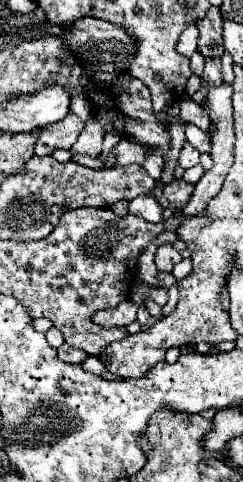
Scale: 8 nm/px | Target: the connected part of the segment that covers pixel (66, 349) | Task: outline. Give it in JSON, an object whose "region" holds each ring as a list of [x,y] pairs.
{"region":[[[63,343],[63,345],[57,349],[57,355],[59,355],[61,361],[65,361],[65,363],[75,363],[75,365],[83,363],[83,361],[89,357],[85,351],[79,351],[77,347],[71,347],[69,343]]]}

